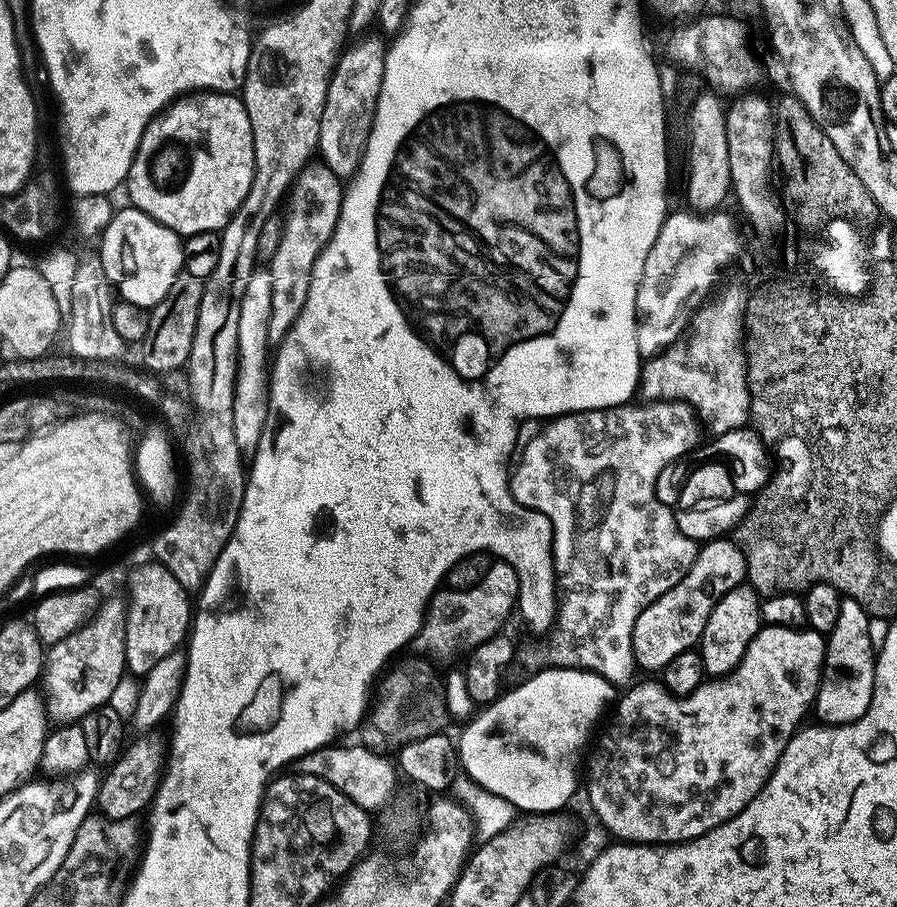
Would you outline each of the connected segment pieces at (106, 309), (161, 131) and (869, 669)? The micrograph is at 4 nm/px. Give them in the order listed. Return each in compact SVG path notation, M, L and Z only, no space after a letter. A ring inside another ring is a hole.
M99 262L85 263L74 277L74 290L70 293L70 314L66 317L67 351L72 356L91 361L118 361L116 359L123 354L126 343L118 331L114 330L113 305L114 289L104 277L104 267Z
M205 92L201 94L190 94L185 98L177 99L170 104L163 112L157 115L156 119L148 124L146 130L142 134L142 142L136 151L134 162L128 171L126 181L126 189L128 188L128 196L131 207L142 210L150 218L154 218L162 226L166 226L170 230L174 230L181 238L187 238L194 234L202 234L203 232L220 232L230 222L230 218L238 210L238 206L242 206L242 202L246 198L246 194L250 194L250 182L254 182L254 174L256 167L254 166L254 134L250 130L250 118L246 114L246 106L243 99L239 95L231 92Z
M841 599L838 620L832 631L827 633L824 645L824 668L820 671L820 685L816 691L814 716L821 725L835 726L853 724L866 710L872 701L876 658L874 642L868 633L870 617L856 600Z

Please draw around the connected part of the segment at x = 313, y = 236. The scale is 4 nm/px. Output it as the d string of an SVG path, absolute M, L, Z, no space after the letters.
M312 162L300 171L296 183L290 189L291 200L293 199L292 214L287 215L277 252L270 259L270 271L274 282L274 306L270 310L269 341L283 340L294 326L298 314L302 314L302 306L306 306L315 262L327 247L338 226L340 207L344 201L344 192L340 184L341 179L323 162Z

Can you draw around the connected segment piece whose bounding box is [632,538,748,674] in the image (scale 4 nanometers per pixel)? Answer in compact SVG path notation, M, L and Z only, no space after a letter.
M735 539L707 541L697 551L694 566L686 570L682 582L678 582L678 586L670 586L662 598L650 602L650 606L638 614L632 635L632 654L636 659L636 668L645 668L656 674L666 666L666 662L670 662L670 658L695 649L706 626L706 618L710 618L710 610L714 610L716 603L730 590L745 583L747 571L744 555Z

